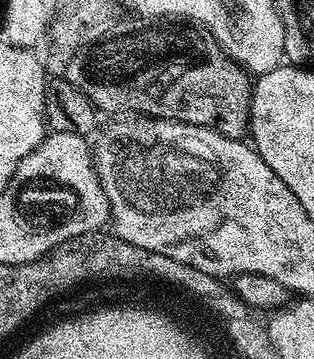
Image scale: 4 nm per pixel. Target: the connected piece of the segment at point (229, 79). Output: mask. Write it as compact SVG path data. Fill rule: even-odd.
M176 22L160 23L164 24L128 24L125 28L113 27L87 50L67 61L66 79L78 90L82 90L82 94L86 94L86 98L90 98L92 105L101 113L128 112L124 114L139 114L144 118L158 120L177 120L199 128L209 128L218 134L229 136L232 140L244 140L245 112L252 102L253 77L244 67L233 62L231 56L203 31L192 26L181 26Z

